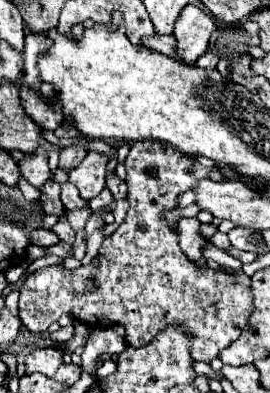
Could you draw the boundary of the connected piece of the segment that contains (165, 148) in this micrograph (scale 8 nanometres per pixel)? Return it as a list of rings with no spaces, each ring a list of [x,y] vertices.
[[[153,140],[134,143],[126,159],[126,185],[130,203],[126,219],[108,239],[104,239],[98,257],[90,265],[84,265],[76,271],[62,271],[60,281],[64,283],[56,283],[56,267],[42,267],[26,277],[20,287],[22,325],[30,327],[30,331],[34,333],[44,333],[54,321],[58,321],[62,313],[68,313],[92,329],[124,325],[126,343],[132,347],[142,347],[150,343],[154,335],[162,331],[162,327],[176,323],[180,327],[186,327],[188,333],[196,335],[196,339],[192,341],[192,357],[196,357],[196,361],[210,363],[214,357],[218,357],[222,349],[238,339],[254,311],[251,279],[242,271],[228,274],[208,267],[200,269],[198,273],[196,263],[188,261],[186,255],[180,253],[178,225],[170,227],[162,217],[164,211],[176,209],[180,195],[190,191],[196,181],[206,179],[208,175],[210,171],[204,169],[196,159],[186,159],[186,155],[178,155],[178,151],[174,151],[174,147],[166,143]]]

